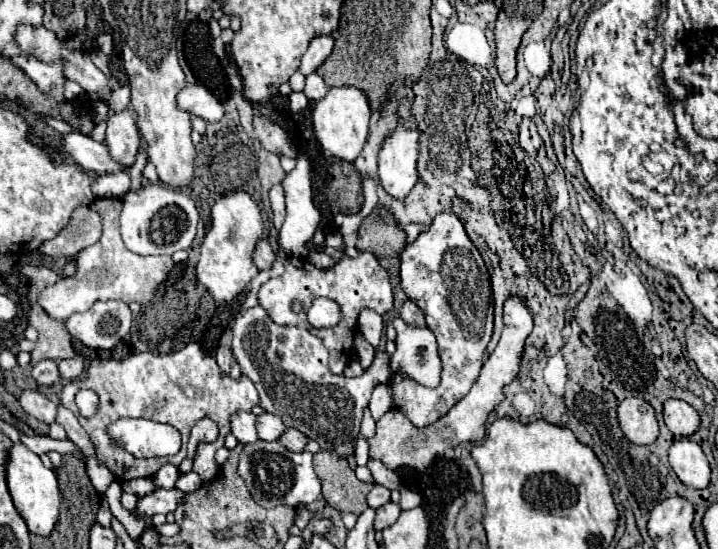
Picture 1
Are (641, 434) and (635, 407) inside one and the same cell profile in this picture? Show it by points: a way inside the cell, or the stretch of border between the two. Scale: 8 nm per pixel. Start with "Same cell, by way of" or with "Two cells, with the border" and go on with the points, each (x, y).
Same cell, by way of (637, 421)

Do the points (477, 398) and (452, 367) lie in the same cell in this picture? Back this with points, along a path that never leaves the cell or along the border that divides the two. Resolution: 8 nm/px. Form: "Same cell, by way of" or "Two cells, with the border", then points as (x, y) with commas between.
Two cells, with the border (429, 425), (445, 416), (459, 400), (462, 400), (469, 393), (469, 390), (471, 390), (473, 384), (480, 376), (486, 357)

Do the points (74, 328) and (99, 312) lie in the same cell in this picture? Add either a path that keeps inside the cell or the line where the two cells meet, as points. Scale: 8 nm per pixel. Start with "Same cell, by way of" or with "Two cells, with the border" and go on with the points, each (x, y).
Same cell, by way of (88, 324)

